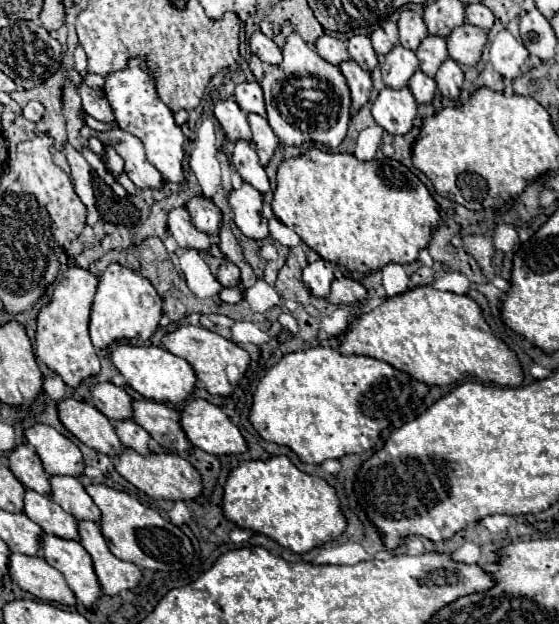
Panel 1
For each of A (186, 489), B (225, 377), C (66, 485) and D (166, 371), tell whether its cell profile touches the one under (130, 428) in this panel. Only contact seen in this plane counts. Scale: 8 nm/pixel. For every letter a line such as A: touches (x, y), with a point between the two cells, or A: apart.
A: touches (137, 451)
B: apart
C: apart
D: apart

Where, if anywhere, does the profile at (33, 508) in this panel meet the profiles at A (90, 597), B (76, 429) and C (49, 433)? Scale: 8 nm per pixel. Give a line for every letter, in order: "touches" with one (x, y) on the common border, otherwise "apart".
A: touches (61, 537)
B: apart
C: apart

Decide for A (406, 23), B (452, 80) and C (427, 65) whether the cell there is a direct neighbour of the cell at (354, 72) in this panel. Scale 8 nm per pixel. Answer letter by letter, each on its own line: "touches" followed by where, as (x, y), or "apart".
A: apart
B: apart
C: apart

